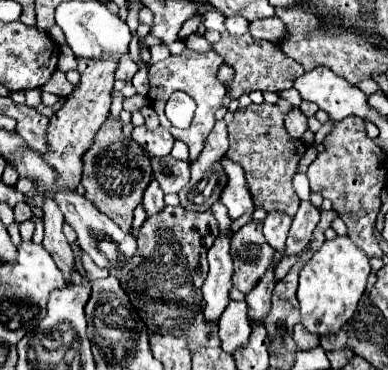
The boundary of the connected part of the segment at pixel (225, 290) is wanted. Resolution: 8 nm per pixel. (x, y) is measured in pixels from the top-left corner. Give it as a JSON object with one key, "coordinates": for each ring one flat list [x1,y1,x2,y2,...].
{"coordinates":[[218,235,208,251,210,271,202,285,202,295,206,301,204,319,206,323,216,323,230,303,232,289,232,257,230,257,230,235]]}

